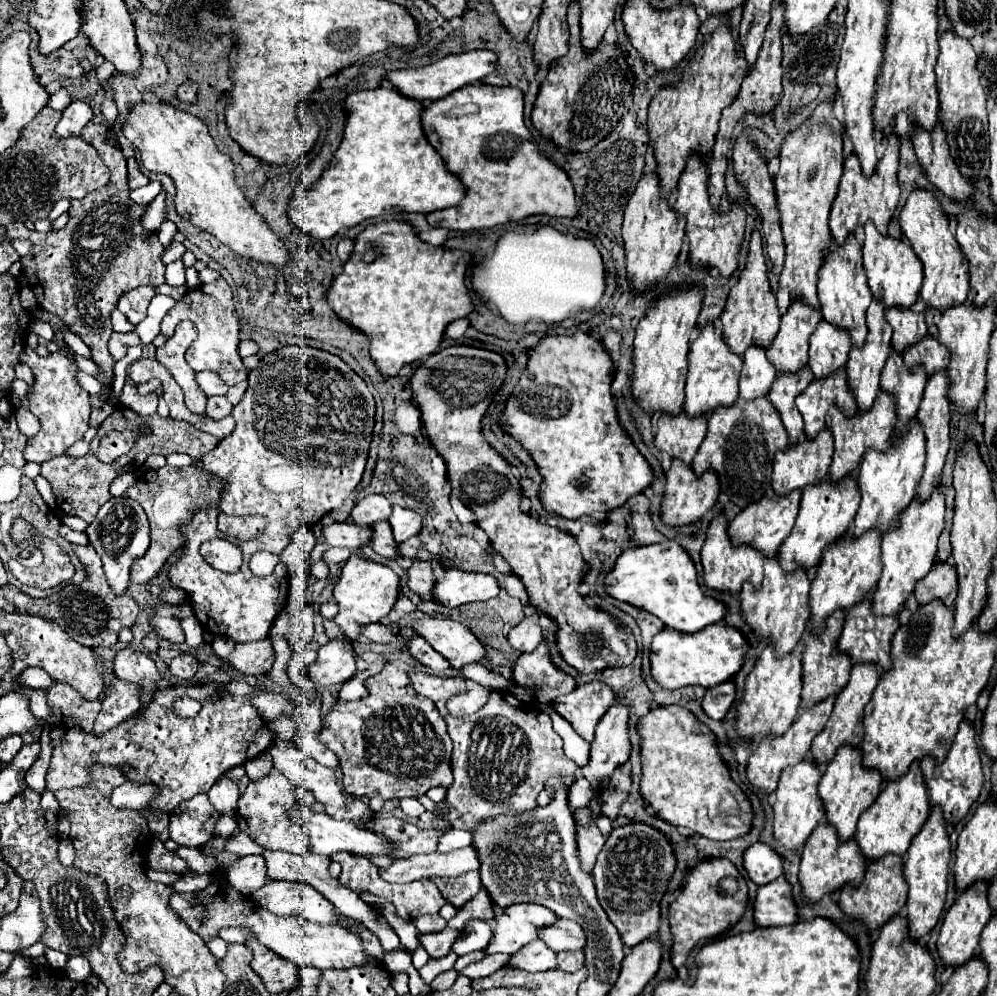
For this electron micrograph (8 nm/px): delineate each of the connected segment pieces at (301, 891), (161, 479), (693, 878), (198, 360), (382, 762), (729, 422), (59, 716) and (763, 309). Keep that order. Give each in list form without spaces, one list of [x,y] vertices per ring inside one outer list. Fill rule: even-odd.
[[[269,880],[263,888],[251,894],[251,900],[263,910],[269,910],[277,916],[299,914],[311,922],[327,924],[327,926],[341,926],[339,912],[323,894],[303,882],[277,882]]]
[[[199,462],[189,468],[173,468],[163,466],[159,470],[147,470],[137,478],[137,482],[127,490],[127,496],[137,500],[143,510],[147,512],[149,526],[151,526],[151,546],[143,558],[139,558],[131,568],[133,582],[149,582],[153,580],[165,562],[175,554],[175,550],[183,550],[183,534],[181,526],[191,522],[191,514],[203,506],[219,506],[223,492],[223,482],[213,474],[207,474]]]
[[[709,858],[705,862],[697,862],[693,866],[693,870],[689,872],[689,878],[685,880],[685,890],[673,902],[673,906],[669,906],[669,924],[671,924],[671,932],[675,936],[675,944],[673,944],[673,950],[671,950],[673,966],[675,968],[685,966],[689,954],[701,942],[713,940],[713,938],[721,936],[725,930],[729,930],[731,926],[735,926],[741,920],[741,916],[745,914],[747,902],[749,902],[747,882],[727,858]],[[725,876],[735,876],[739,880],[739,890],[733,896],[723,898],[717,892],[717,884]]]
[[[219,278],[213,284],[201,286],[197,290],[189,290],[183,296],[183,300],[179,300],[165,314],[165,318],[161,320],[161,332],[165,336],[171,336],[175,326],[179,322],[183,322],[183,320],[191,320],[197,326],[197,338],[193,340],[193,344],[189,346],[189,350],[185,354],[189,366],[195,372],[211,370],[211,372],[219,374],[221,380],[227,386],[235,386],[235,384],[247,380],[247,370],[245,370],[245,366],[241,362],[241,356],[239,356],[241,322],[239,322],[239,316],[237,316],[237,312],[233,308],[233,290],[231,290],[231,286],[223,278]]]
[[[387,662],[383,670],[377,676],[371,676],[365,680],[365,686],[369,690],[367,698],[353,700],[353,702],[339,702],[333,706],[333,710],[323,718],[323,730],[321,740],[327,744],[329,750],[333,750],[343,766],[343,786],[347,794],[363,796],[363,794],[379,794],[383,800],[391,798],[417,798],[427,794],[429,788],[435,786],[449,786],[451,784],[451,738],[447,734],[447,724],[441,718],[437,706],[417,694],[407,678],[407,670],[401,666],[395,666]]]
[[[767,396],[751,402],[737,398],[735,406],[719,406],[719,410],[711,412],[707,436],[693,458],[693,470],[697,474],[707,472],[709,468],[715,470],[721,490],[731,498],[733,504],[745,508],[747,504],[769,494],[773,456],[787,444],[787,430],[783,430],[779,412],[775,406],[771,406]]]
[[[53,682],[47,690],[47,704],[49,704],[49,718],[45,718],[47,726],[57,728],[71,728],[79,726],[81,730],[91,732],[97,714],[101,712],[101,702],[85,700],[73,686],[65,682]]]
[[[753,230],[751,234],[751,244],[749,244],[749,254],[745,260],[745,268],[741,270],[739,282],[731,288],[727,296],[725,310],[721,314],[721,324],[723,324],[723,334],[729,344],[729,348],[743,356],[747,346],[751,344],[761,344],[769,346],[771,340],[779,332],[779,322],[781,322],[781,312],[777,306],[777,298],[771,290],[771,282],[767,278],[767,258],[763,254],[763,240],[759,230]]]

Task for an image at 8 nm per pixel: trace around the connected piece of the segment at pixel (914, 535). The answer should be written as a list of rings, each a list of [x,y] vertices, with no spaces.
[[[937,484],[933,494],[927,500],[919,496],[913,498],[911,506],[899,514],[899,526],[895,530],[887,530],[883,536],[883,572],[877,582],[877,590],[873,594],[873,612],[875,614],[895,614],[901,610],[905,600],[915,588],[915,582],[923,578],[937,558],[937,538],[943,532],[945,524],[945,494]]]

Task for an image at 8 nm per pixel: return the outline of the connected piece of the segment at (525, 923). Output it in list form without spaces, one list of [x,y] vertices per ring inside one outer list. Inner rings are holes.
[[[515,904],[507,906],[503,914],[495,916],[495,920],[497,926],[487,946],[487,954],[515,954],[515,950],[521,950],[527,942],[535,942],[539,938],[539,930],[551,922],[557,922],[559,916],[539,904]]]

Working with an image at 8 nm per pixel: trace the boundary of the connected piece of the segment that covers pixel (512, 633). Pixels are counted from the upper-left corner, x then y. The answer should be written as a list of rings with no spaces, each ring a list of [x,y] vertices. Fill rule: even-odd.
[[[531,608],[531,614],[525,616],[517,626],[513,626],[507,634],[511,646],[519,652],[533,652],[541,642],[543,630],[539,626],[539,610]]]

